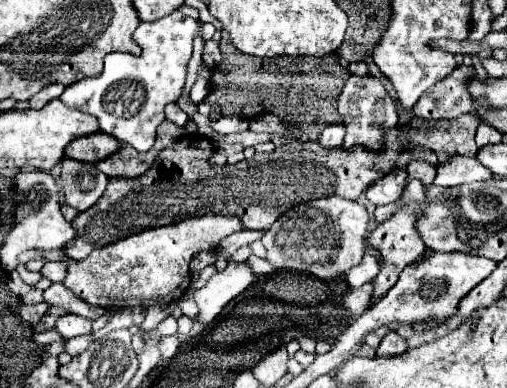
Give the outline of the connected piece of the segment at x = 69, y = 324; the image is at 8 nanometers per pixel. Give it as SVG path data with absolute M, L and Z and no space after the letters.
M62 315L56 321L56 329L66 337L78 337L78 335L86 335L92 331L92 319L80 317L80 315Z

